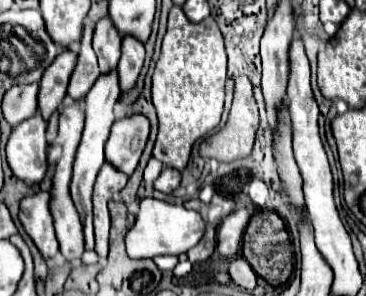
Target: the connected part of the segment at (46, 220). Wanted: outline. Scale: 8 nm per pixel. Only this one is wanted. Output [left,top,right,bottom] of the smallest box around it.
[20,191,58,261]

